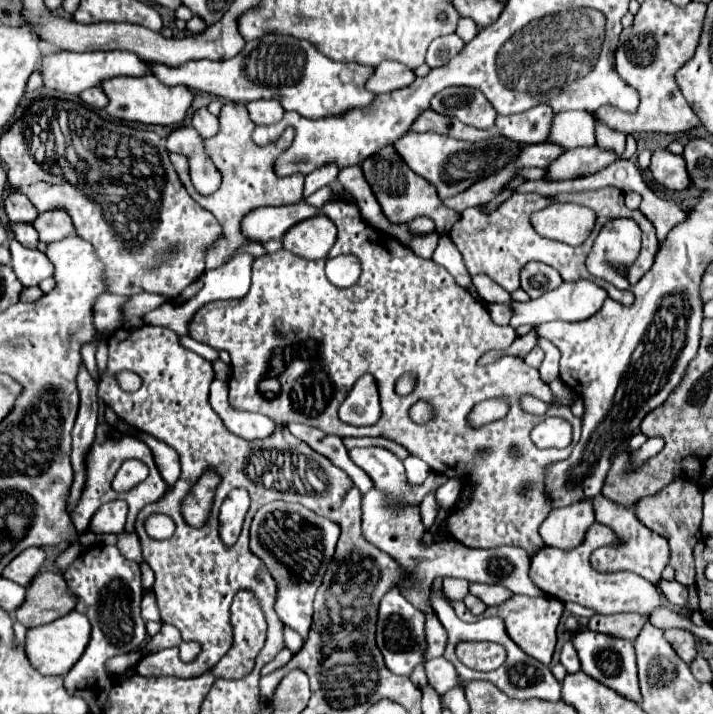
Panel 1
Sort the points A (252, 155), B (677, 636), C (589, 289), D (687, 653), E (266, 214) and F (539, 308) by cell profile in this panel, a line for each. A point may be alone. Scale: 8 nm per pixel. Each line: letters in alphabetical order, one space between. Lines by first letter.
A
B D
C F
E

